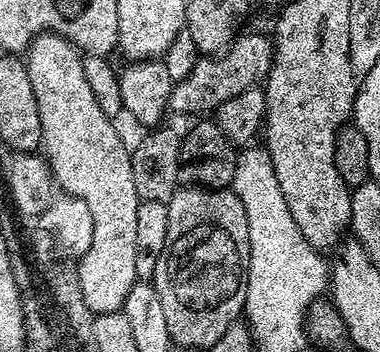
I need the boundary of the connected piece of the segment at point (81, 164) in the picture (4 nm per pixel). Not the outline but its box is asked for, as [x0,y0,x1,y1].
[26,33,141,316]

